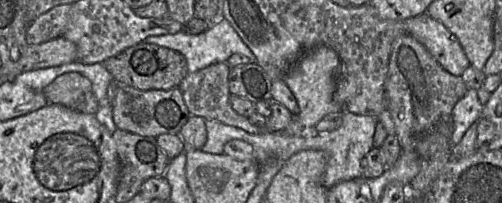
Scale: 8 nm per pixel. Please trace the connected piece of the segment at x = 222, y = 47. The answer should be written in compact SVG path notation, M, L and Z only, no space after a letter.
M221 17L212 22L210 27L200 34L191 35L181 31L175 34L150 36L142 42L157 44L180 52L187 60L188 73L198 71L211 64L226 62L235 53L248 57L250 62L256 62L256 57L251 49L243 42L231 24Z

